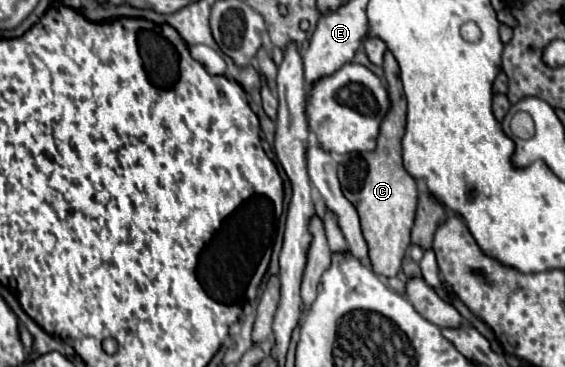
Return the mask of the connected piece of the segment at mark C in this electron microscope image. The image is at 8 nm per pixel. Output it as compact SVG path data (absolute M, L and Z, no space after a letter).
M389 51L385 53L383 71L387 79L391 109L383 119L379 139L377 139L377 149L369 153L345 155L339 165L339 181L343 187L343 195L355 205L359 213L363 237L369 245L369 259L371 259L373 271L385 277L395 277L401 269L405 249L411 243L409 233L413 227L415 207L417 207L417 183L401 163L401 137L405 131L407 103L405 103L403 87L399 79L399 65Z

